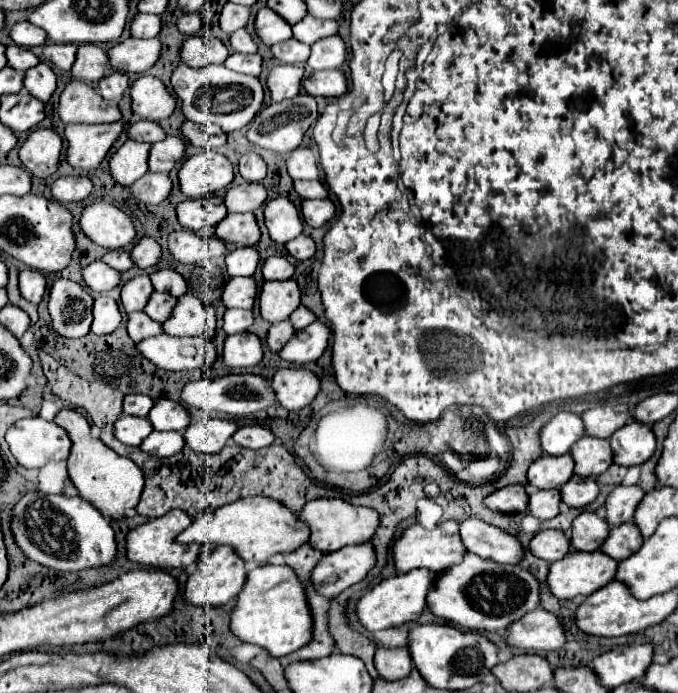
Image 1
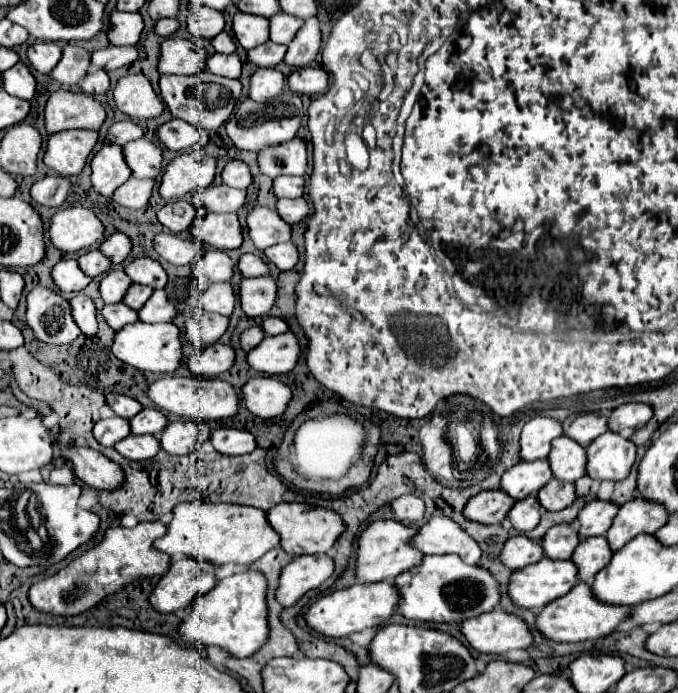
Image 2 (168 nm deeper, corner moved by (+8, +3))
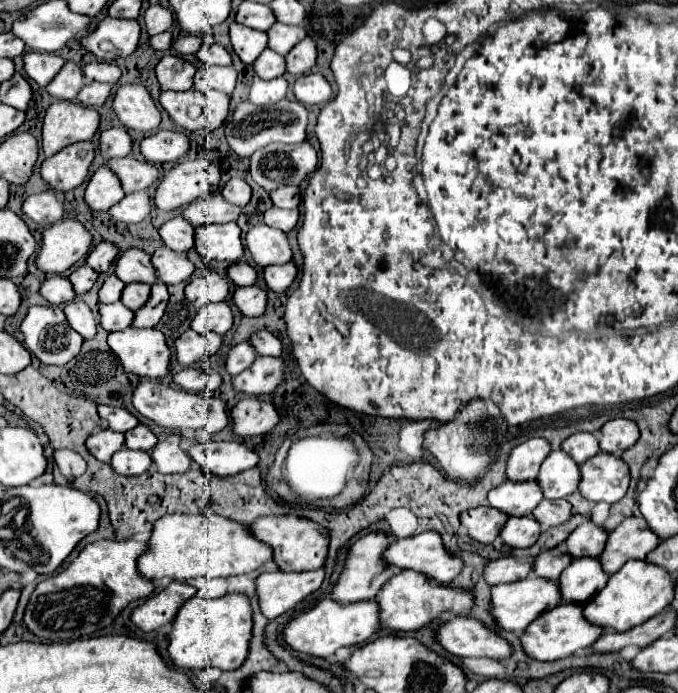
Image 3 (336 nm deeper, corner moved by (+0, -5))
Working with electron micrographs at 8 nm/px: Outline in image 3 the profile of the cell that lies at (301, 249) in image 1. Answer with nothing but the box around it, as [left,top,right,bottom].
[264,260,298,292]

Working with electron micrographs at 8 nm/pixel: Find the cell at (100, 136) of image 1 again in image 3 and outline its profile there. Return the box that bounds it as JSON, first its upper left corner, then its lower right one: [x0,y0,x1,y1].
[40,142,94,192]

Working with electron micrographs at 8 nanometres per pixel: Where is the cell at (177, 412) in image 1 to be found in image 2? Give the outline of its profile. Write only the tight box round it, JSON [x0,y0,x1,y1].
[130,408,168,436]

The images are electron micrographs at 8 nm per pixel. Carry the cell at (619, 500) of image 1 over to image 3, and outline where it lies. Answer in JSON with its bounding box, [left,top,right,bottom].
[566,520,608,556]

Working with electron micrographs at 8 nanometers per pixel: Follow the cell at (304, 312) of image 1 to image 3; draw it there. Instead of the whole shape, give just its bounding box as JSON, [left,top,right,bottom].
[250,332,282,356]

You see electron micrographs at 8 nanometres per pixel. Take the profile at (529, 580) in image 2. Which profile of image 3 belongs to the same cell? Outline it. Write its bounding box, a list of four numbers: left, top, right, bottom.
[492,576,562,632]

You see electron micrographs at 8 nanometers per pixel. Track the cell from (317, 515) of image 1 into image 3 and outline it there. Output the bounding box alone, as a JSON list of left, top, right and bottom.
[250,516,328,572]

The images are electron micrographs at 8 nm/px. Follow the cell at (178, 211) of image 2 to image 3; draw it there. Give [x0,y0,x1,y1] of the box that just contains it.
[160,216,194,252]

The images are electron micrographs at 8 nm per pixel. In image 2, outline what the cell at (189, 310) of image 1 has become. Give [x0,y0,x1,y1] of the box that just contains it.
[138,290,176,322]

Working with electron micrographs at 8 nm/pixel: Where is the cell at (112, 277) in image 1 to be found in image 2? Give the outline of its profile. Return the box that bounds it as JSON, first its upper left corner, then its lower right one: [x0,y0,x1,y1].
[50,260,90,292]

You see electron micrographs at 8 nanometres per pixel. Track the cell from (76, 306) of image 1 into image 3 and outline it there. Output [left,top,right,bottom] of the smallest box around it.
[20,306,84,366]

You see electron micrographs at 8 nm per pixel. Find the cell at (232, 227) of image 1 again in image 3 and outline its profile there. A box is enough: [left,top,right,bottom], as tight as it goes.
[194,222,244,262]

